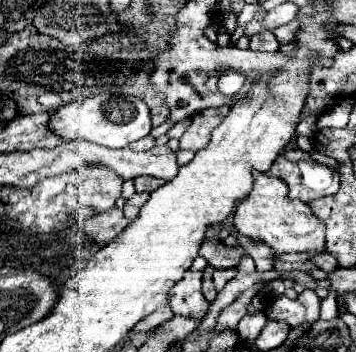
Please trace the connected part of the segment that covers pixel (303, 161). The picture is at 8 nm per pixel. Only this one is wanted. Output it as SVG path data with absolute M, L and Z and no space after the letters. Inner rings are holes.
M289 149L277 157L269 175L283 179L289 185L289 199L311 203L325 195L333 195L340 188L339 173L326 165L309 159L301 149Z

